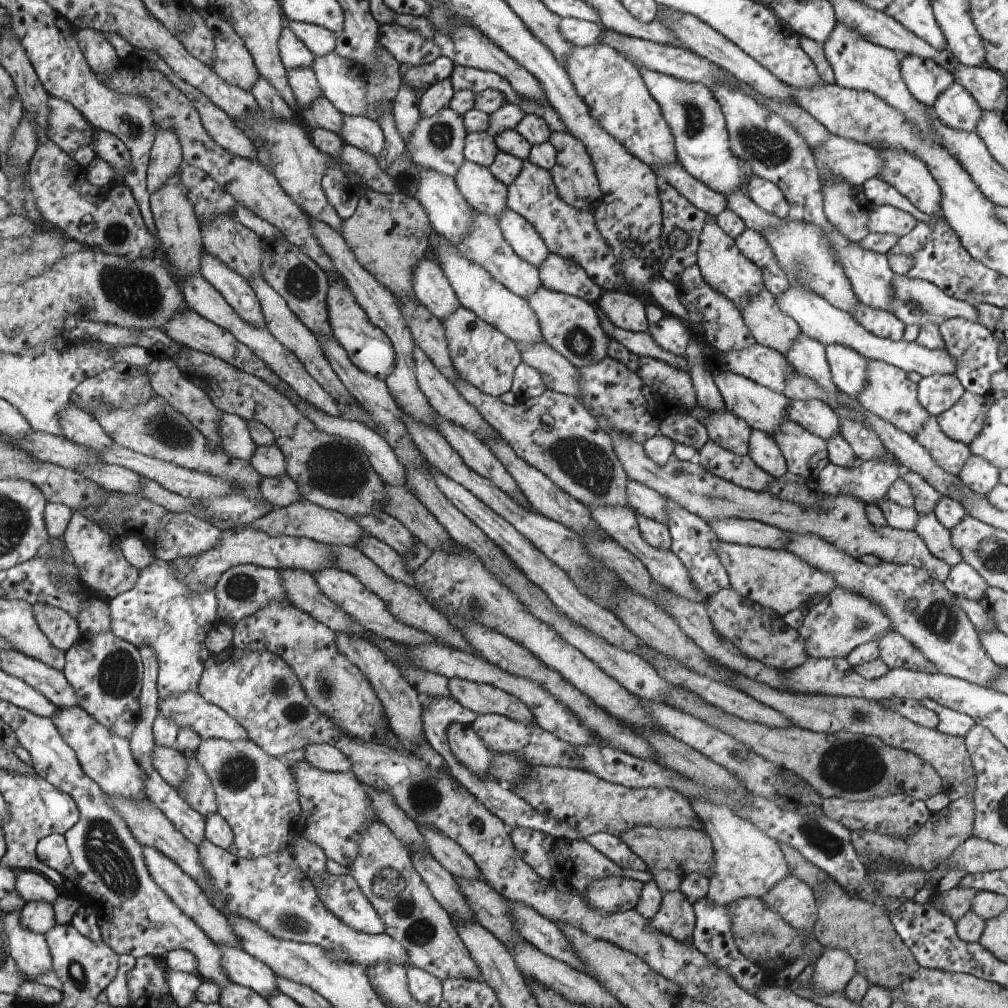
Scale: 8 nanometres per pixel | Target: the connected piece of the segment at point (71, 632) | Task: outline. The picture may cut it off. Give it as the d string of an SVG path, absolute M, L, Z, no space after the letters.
M40 603L33 604L32 610L40 630L63 653L66 653L81 635L76 619L65 610Z

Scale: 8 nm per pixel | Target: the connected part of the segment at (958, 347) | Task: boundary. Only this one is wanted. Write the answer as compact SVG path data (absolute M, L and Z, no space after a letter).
M950 318L939 324L939 331L946 350L952 354L952 358L958 360L955 375L966 391L972 391L980 396L991 396L990 378L996 372L1003 370L1005 366L998 356L1001 343L998 332L992 332L978 322L970 322L966 318Z

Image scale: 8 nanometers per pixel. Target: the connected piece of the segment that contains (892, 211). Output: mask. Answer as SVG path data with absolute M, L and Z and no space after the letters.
M892 205L874 207L868 220L870 233L898 234L904 236L916 226L917 220L910 213Z

